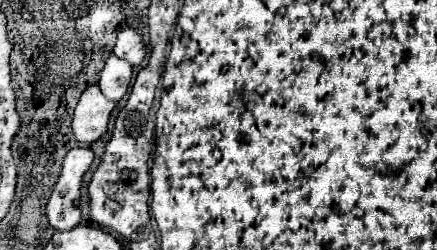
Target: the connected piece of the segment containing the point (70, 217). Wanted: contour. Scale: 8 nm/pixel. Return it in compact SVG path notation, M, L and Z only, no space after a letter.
M73 148L63 162L63 172L53 188L45 214L55 230L71 230L81 224L81 182L91 168L95 154L91 148Z

